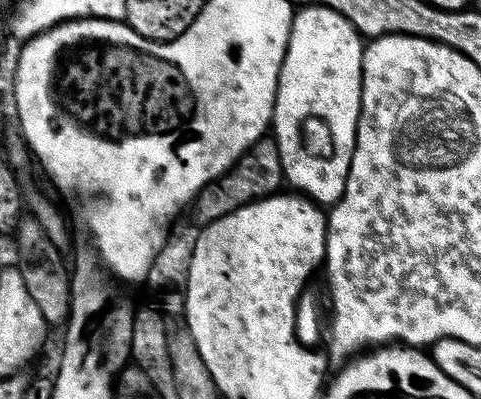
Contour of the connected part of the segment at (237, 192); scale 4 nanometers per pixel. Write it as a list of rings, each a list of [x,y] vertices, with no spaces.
[[[264,138],[258,140],[252,148],[248,148],[243,156],[230,168],[224,172],[218,180],[210,180],[199,189],[194,201],[195,220],[199,226],[212,224],[222,216],[228,216],[231,212],[243,208],[256,198],[266,198],[280,191],[279,183],[284,183],[285,177],[279,148],[275,145],[274,139]]]

